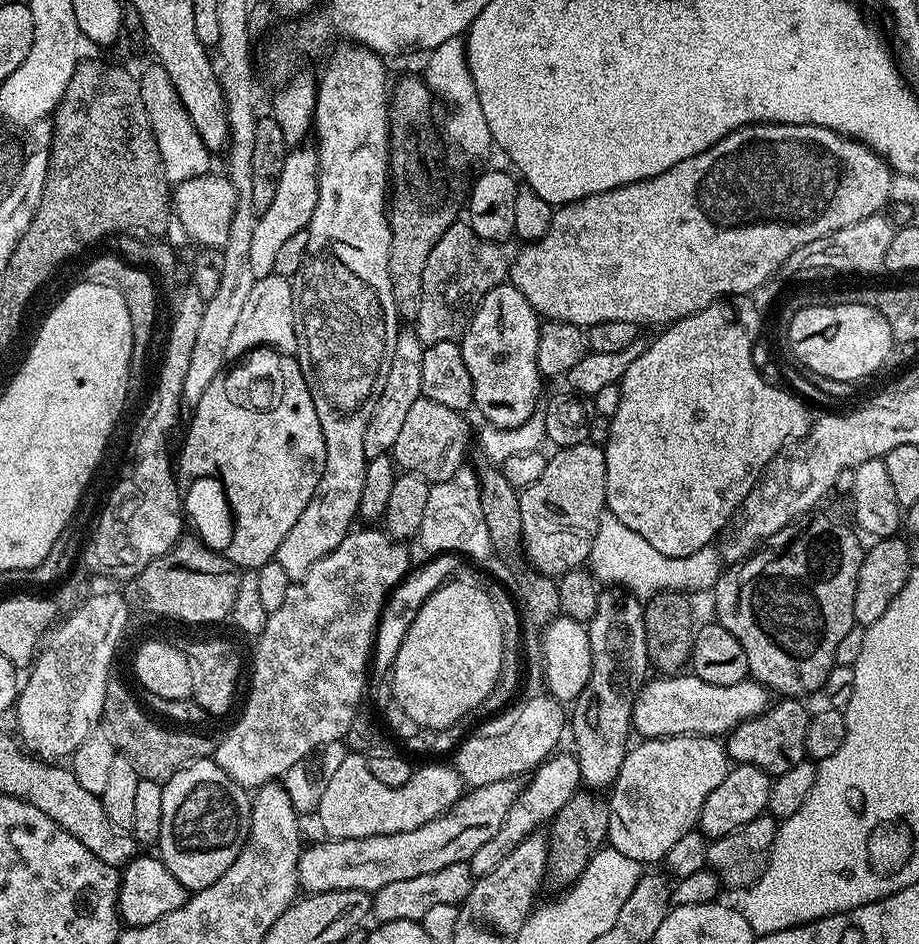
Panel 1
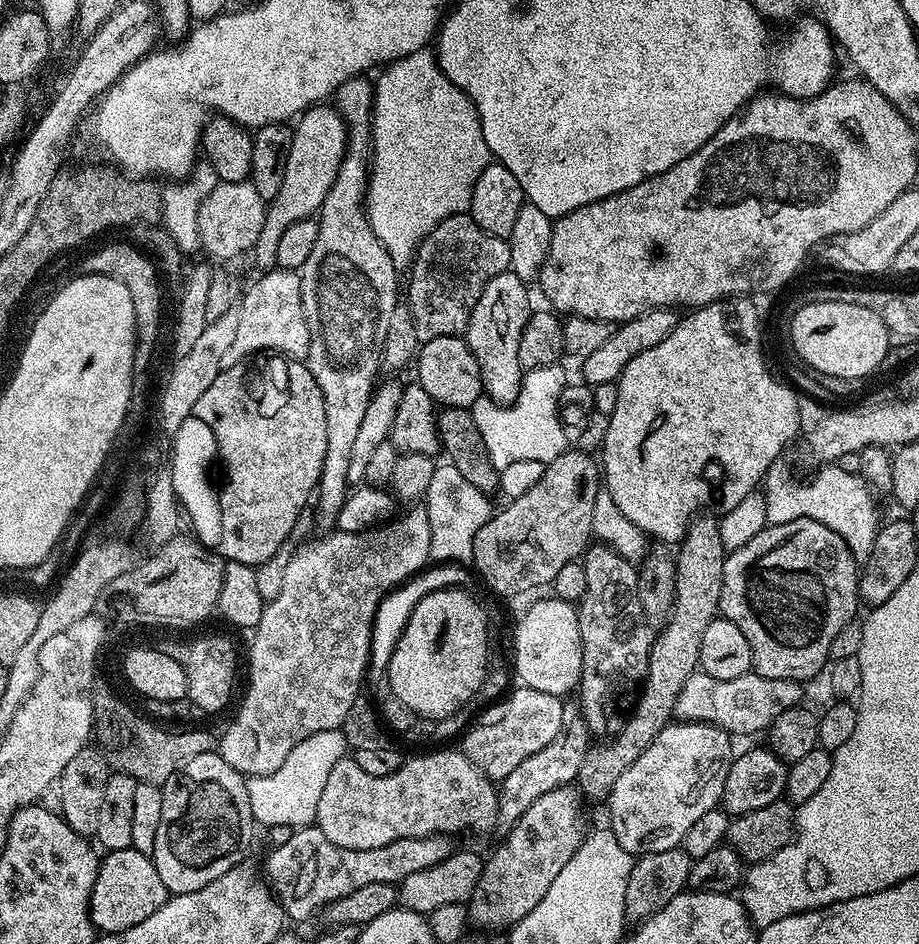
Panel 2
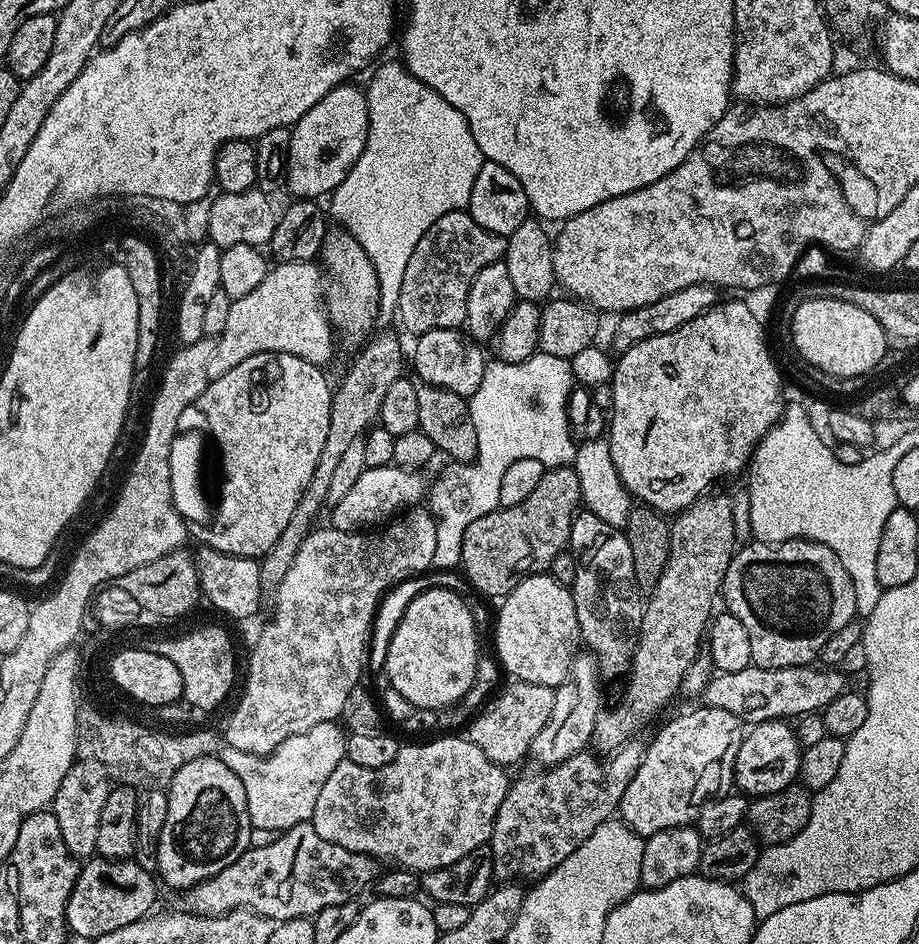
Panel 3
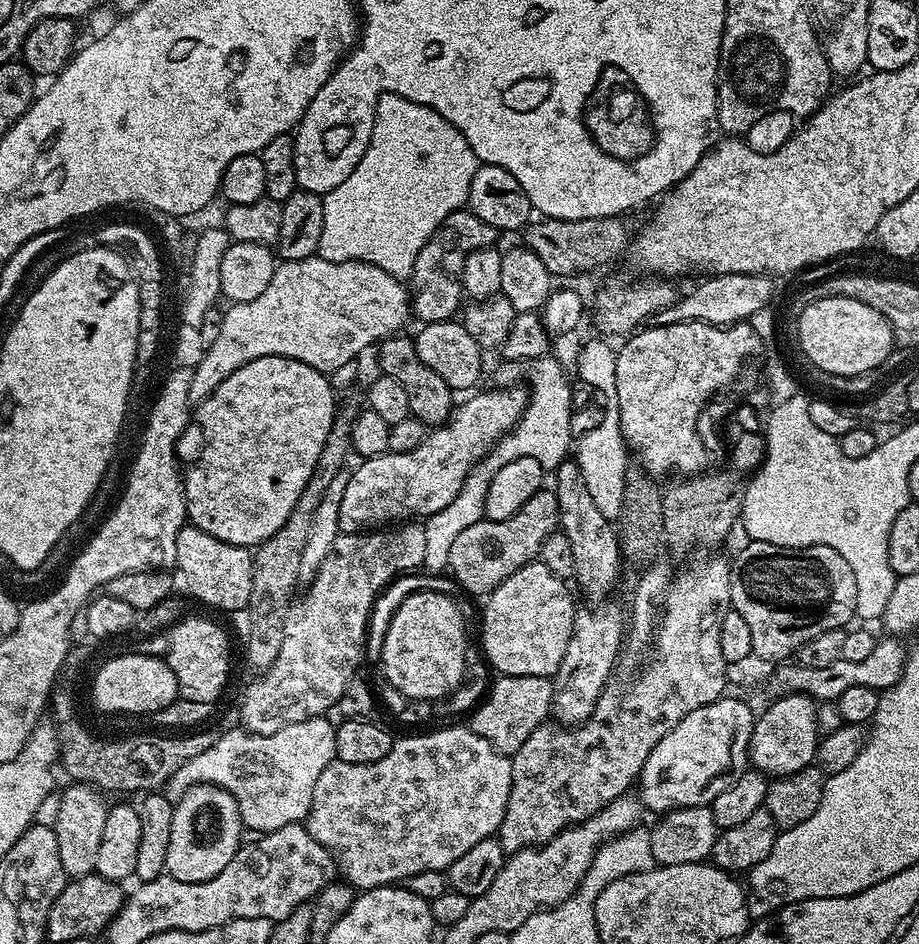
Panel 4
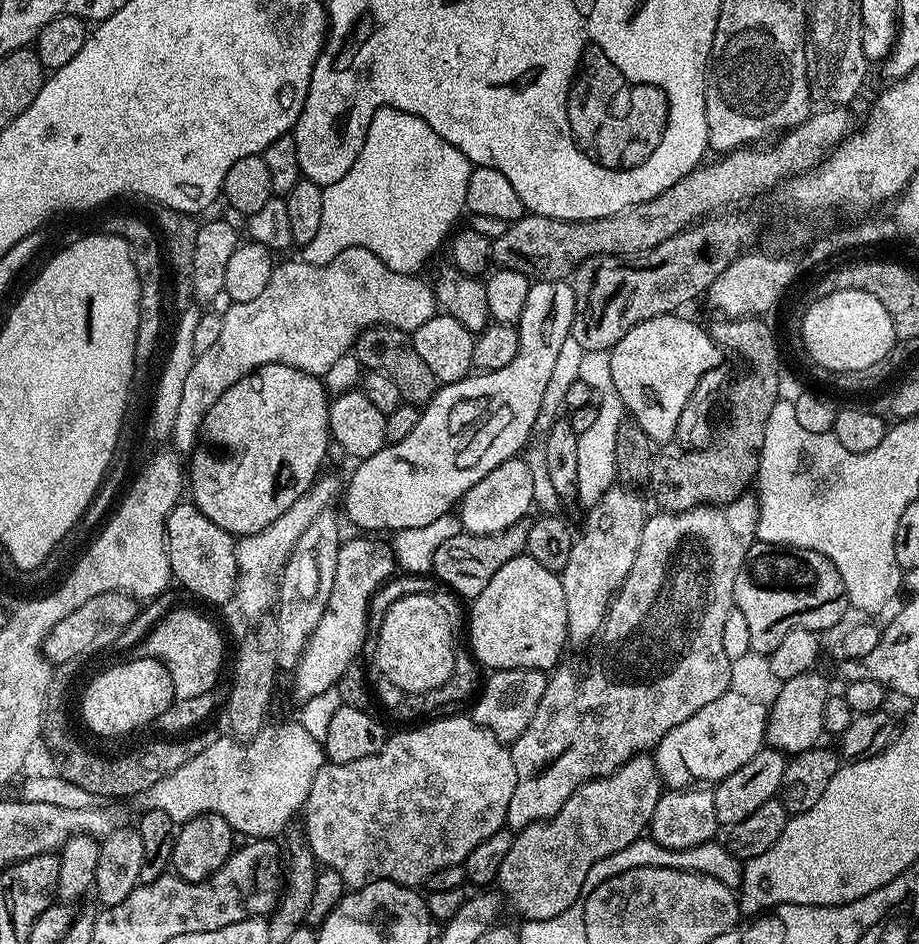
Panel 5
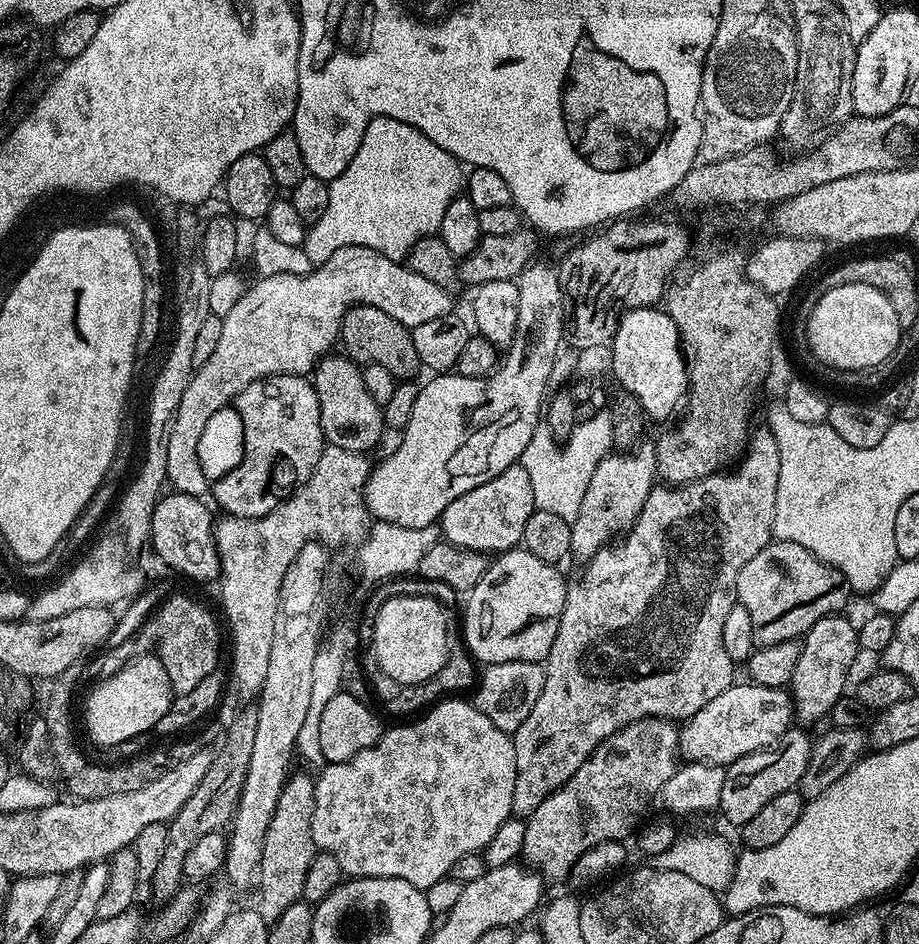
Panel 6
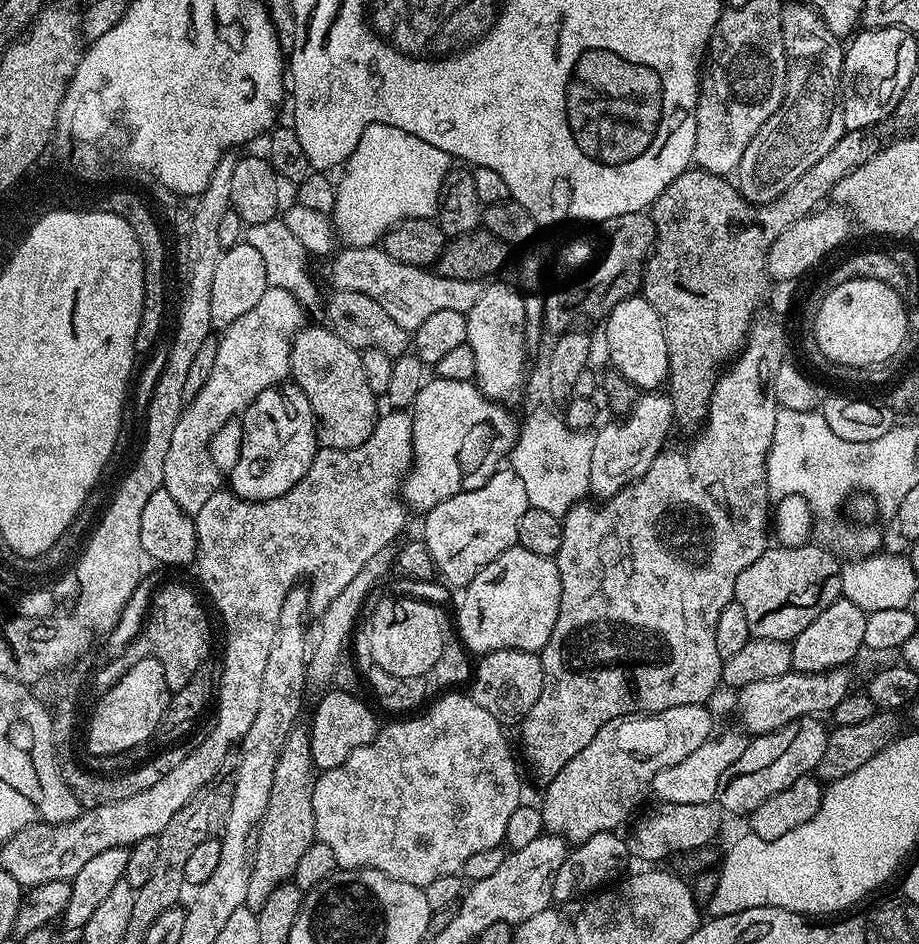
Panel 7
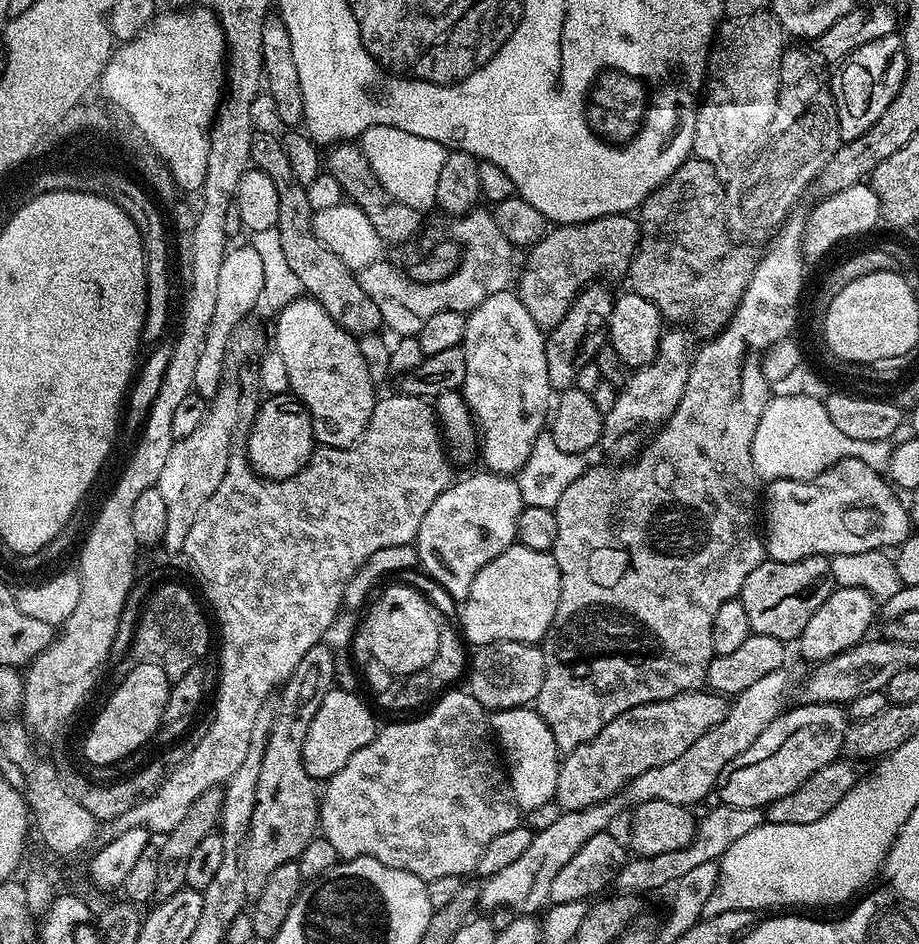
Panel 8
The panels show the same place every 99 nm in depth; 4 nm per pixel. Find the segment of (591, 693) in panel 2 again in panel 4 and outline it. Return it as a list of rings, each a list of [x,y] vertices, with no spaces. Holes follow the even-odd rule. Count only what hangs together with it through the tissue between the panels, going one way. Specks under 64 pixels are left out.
[[[575,459],[562,461],[555,468],[554,476],[556,476],[554,491],[560,511],[558,528],[566,534],[566,538],[570,538],[570,546],[574,550],[575,583],[580,583],[588,596],[607,597],[604,595],[615,586],[616,579],[620,576],[620,564],[622,565],[617,529],[613,521],[604,517],[602,510],[598,510],[594,498],[590,498],[590,490],[586,490],[586,478],[582,478],[582,470]]]

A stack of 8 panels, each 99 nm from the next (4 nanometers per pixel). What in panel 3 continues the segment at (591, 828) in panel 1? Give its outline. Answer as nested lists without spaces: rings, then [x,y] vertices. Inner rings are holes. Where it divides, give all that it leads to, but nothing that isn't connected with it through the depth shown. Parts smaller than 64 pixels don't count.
[[[708,494],[696,500],[671,521],[670,558],[662,570],[662,578],[658,578],[658,586],[647,597],[644,606],[640,637],[632,652],[632,666],[628,669],[626,677],[628,685],[624,688],[624,697],[609,712],[607,709],[598,714],[598,722],[594,722],[594,734],[590,745],[593,753],[611,754],[617,752],[622,745],[635,741],[639,737],[636,735],[675,698],[676,691],[678,693],[681,691],[684,675],[692,669],[701,653],[702,641],[717,607],[715,604],[718,604],[722,596],[726,570],[738,544],[732,509],[733,497],[712,495]]]

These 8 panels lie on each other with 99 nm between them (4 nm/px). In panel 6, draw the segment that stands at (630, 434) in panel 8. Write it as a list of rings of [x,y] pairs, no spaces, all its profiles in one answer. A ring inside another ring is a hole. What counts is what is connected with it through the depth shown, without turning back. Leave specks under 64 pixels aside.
[[[640,442],[627,452],[616,452],[602,458],[590,477],[590,486],[582,494],[582,506],[570,521],[572,526],[571,555],[587,558],[593,556],[605,544],[631,528],[637,514],[644,509],[650,490],[657,483],[655,443]]]

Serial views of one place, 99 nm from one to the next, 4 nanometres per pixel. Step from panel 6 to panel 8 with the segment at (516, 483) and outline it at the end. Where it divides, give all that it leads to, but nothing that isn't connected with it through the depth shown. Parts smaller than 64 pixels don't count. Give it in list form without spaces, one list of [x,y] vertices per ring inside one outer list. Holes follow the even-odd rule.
[[[487,470],[479,471],[473,476],[464,476],[461,480],[459,477],[445,492],[438,494],[438,498],[434,498],[434,506],[426,510],[426,518],[422,518],[422,526],[418,526],[414,541],[419,567],[458,602],[463,602],[470,594],[470,586],[474,586],[478,570],[482,570],[486,562],[498,558],[498,554],[517,543],[518,514],[526,507],[520,488],[512,476],[500,476]]]

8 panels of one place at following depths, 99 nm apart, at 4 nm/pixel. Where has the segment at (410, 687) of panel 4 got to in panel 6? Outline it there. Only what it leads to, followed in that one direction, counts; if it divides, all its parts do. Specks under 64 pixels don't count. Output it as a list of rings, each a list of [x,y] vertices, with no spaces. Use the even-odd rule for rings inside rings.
[[[392,596],[378,610],[370,648],[373,658],[393,680],[393,685],[421,684],[442,670],[450,643],[444,612],[445,605],[425,596]]]

